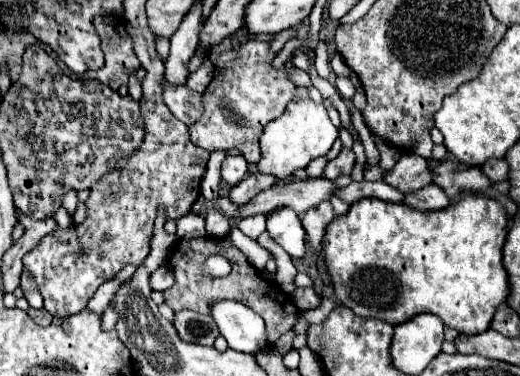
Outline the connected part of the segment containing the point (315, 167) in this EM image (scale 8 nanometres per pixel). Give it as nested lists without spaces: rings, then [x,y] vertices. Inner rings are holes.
[[[325,156],[319,157],[317,159],[313,160],[310,163],[310,165],[308,165],[305,168],[305,171],[308,175],[308,177],[311,177],[311,178],[321,177],[323,175],[326,164],[327,164],[327,159]]]

